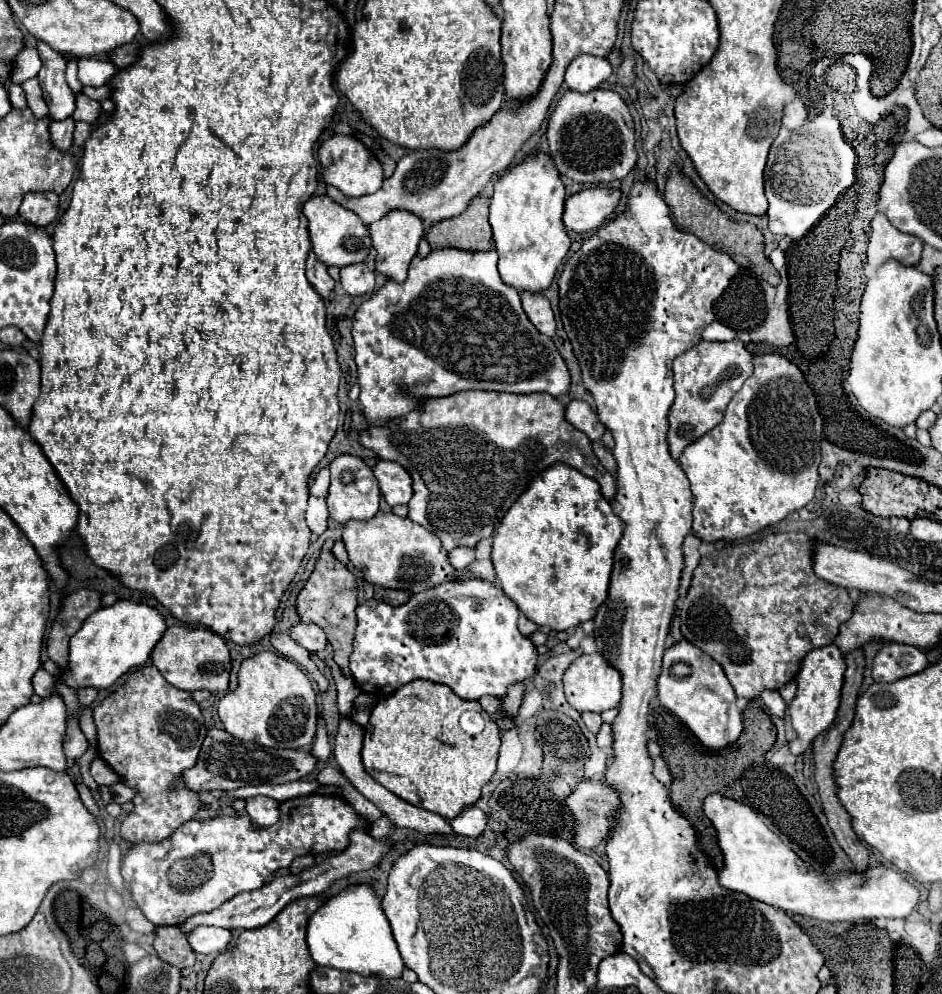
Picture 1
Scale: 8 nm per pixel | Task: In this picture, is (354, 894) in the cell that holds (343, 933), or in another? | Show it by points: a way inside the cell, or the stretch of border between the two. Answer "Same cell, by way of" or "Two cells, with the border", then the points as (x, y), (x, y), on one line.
Same cell, by way of (346, 914)

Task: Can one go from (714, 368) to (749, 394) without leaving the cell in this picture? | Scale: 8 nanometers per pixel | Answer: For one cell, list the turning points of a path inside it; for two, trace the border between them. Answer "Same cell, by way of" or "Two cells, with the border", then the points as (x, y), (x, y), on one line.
Two cells, with the border (687, 447), (722, 422), (723, 414), (729, 402), (753, 375), (753, 357)

